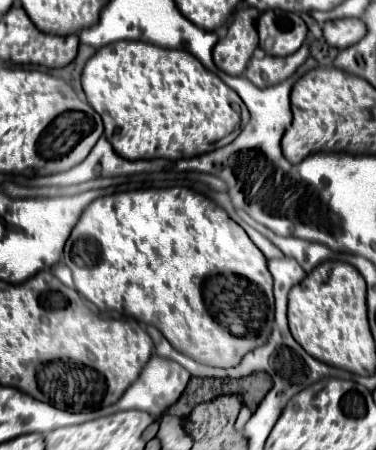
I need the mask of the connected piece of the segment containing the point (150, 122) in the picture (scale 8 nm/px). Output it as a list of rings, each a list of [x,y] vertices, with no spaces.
[[[131,40],[115,42],[97,50],[95,56],[85,64],[81,84],[91,108],[105,122],[105,138],[111,142],[113,150],[127,160],[181,160],[201,156],[205,152],[227,146],[249,122],[247,106],[243,106],[243,100],[225,82],[221,82],[219,76],[209,72],[195,56],[185,50],[169,50]]]

